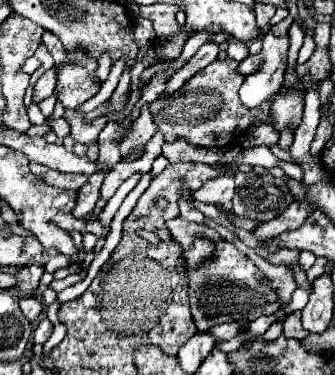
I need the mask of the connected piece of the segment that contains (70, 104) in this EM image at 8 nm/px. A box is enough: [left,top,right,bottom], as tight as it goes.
[58,51,100,109]

